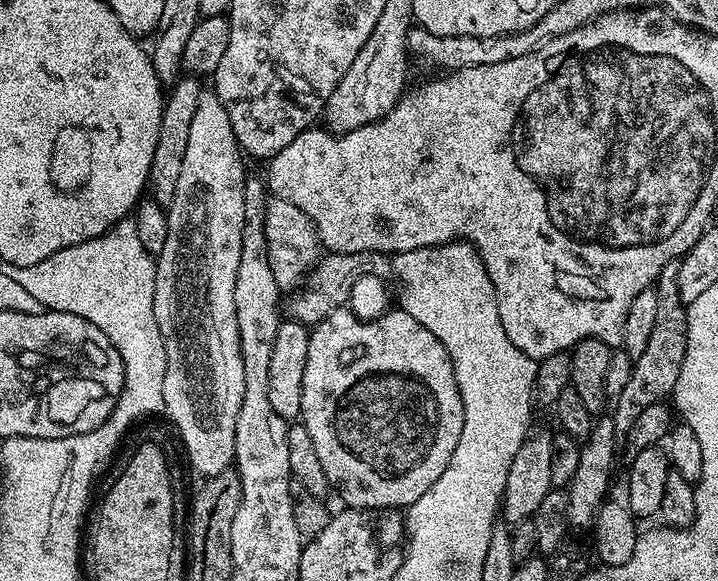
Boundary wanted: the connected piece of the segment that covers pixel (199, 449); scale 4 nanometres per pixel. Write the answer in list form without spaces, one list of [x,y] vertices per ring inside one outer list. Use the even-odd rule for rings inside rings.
[[[201,91],[198,98],[198,110],[194,110],[194,118],[190,122],[190,135],[186,146],[186,159],[182,162],[182,171],[178,178],[178,186],[174,190],[174,198],[171,204],[167,205],[168,229],[166,230],[166,246],[162,246],[162,254],[155,257],[156,261],[156,285],[154,286],[154,318],[158,322],[158,330],[162,334],[162,342],[166,346],[166,378],[162,386],[162,398],[164,399],[164,412],[166,416],[172,419],[174,427],[180,431],[180,440],[184,443],[184,448],[188,451],[188,460],[192,463],[192,468],[196,472],[201,472],[201,477],[207,478],[217,476],[223,472],[229,471],[233,467],[236,458],[236,419],[238,418],[238,410],[242,410],[242,394],[246,386],[246,378],[242,374],[242,350],[240,349],[240,339],[238,338],[238,314],[234,310],[234,282],[238,278],[238,262],[242,258],[242,230],[244,229],[244,220],[246,218],[246,206],[244,205],[244,182],[246,173],[244,173],[245,157],[240,151],[240,143],[234,138],[234,126],[230,126],[230,116],[226,114],[226,106],[222,106],[222,102],[216,97],[215,91]]]

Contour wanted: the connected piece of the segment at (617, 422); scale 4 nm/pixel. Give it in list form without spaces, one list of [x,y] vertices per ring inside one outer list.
[[[679,263],[667,264],[656,279],[654,287],[658,294],[658,314],[654,321],[654,330],[650,333],[650,342],[646,342],[646,350],[635,357],[630,382],[626,382],[622,394],[615,397],[616,409],[611,409],[610,412],[617,433],[628,433],[630,426],[634,426],[638,414],[642,414],[646,406],[667,401],[676,388],[678,374],[682,374],[682,362],[686,358],[688,345],[688,310],[678,294],[679,270]]]

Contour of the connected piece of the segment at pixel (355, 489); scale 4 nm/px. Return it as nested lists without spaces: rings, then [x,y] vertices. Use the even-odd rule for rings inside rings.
[[[347,307],[337,308],[321,324],[311,329],[306,374],[302,374],[302,402],[298,412],[306,430],[310,430],[310,439],[314,442],[318,459],[322,461],[322,470],[326,470],[329,485],[349,508],[411,508],[414,502],[418,502],[418,498],[422,498],[422,494],[426,494],[426,490],[430,490],[430,486],[434,486],[434,482],[438,482],[438,478],[442,478],[442,470],[446,470],[450,454],[454,454],[454,446],[458,446],[464,421],[464,407],[458,382],[454,378],[454,366],[442,341],[434,338],[434,334],[430,334],[430,330],[418,322],[418,318],[410,318],[410,314],[402,310],[389,310],[376,320],[362,320]]]

